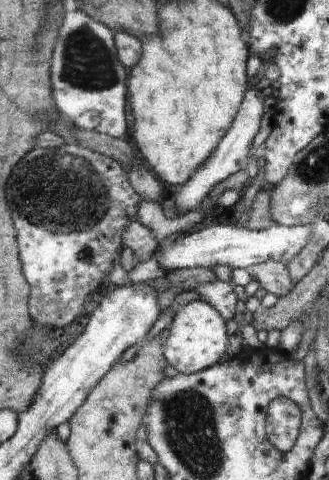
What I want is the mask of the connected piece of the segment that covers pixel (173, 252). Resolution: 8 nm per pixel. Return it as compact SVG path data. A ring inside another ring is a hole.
M273 223L269 228L260 231L249 230L245 225L242 228L236 224L213 225L179 236L167 248L159 248L149 254L152 256L157 253L158 266L163 270L179 270L179 268L195 268L195 266L213 268L219 264L230 266L232 269L249 270L268 260L290 262L307 245L311 234L309 225L289 227Z

